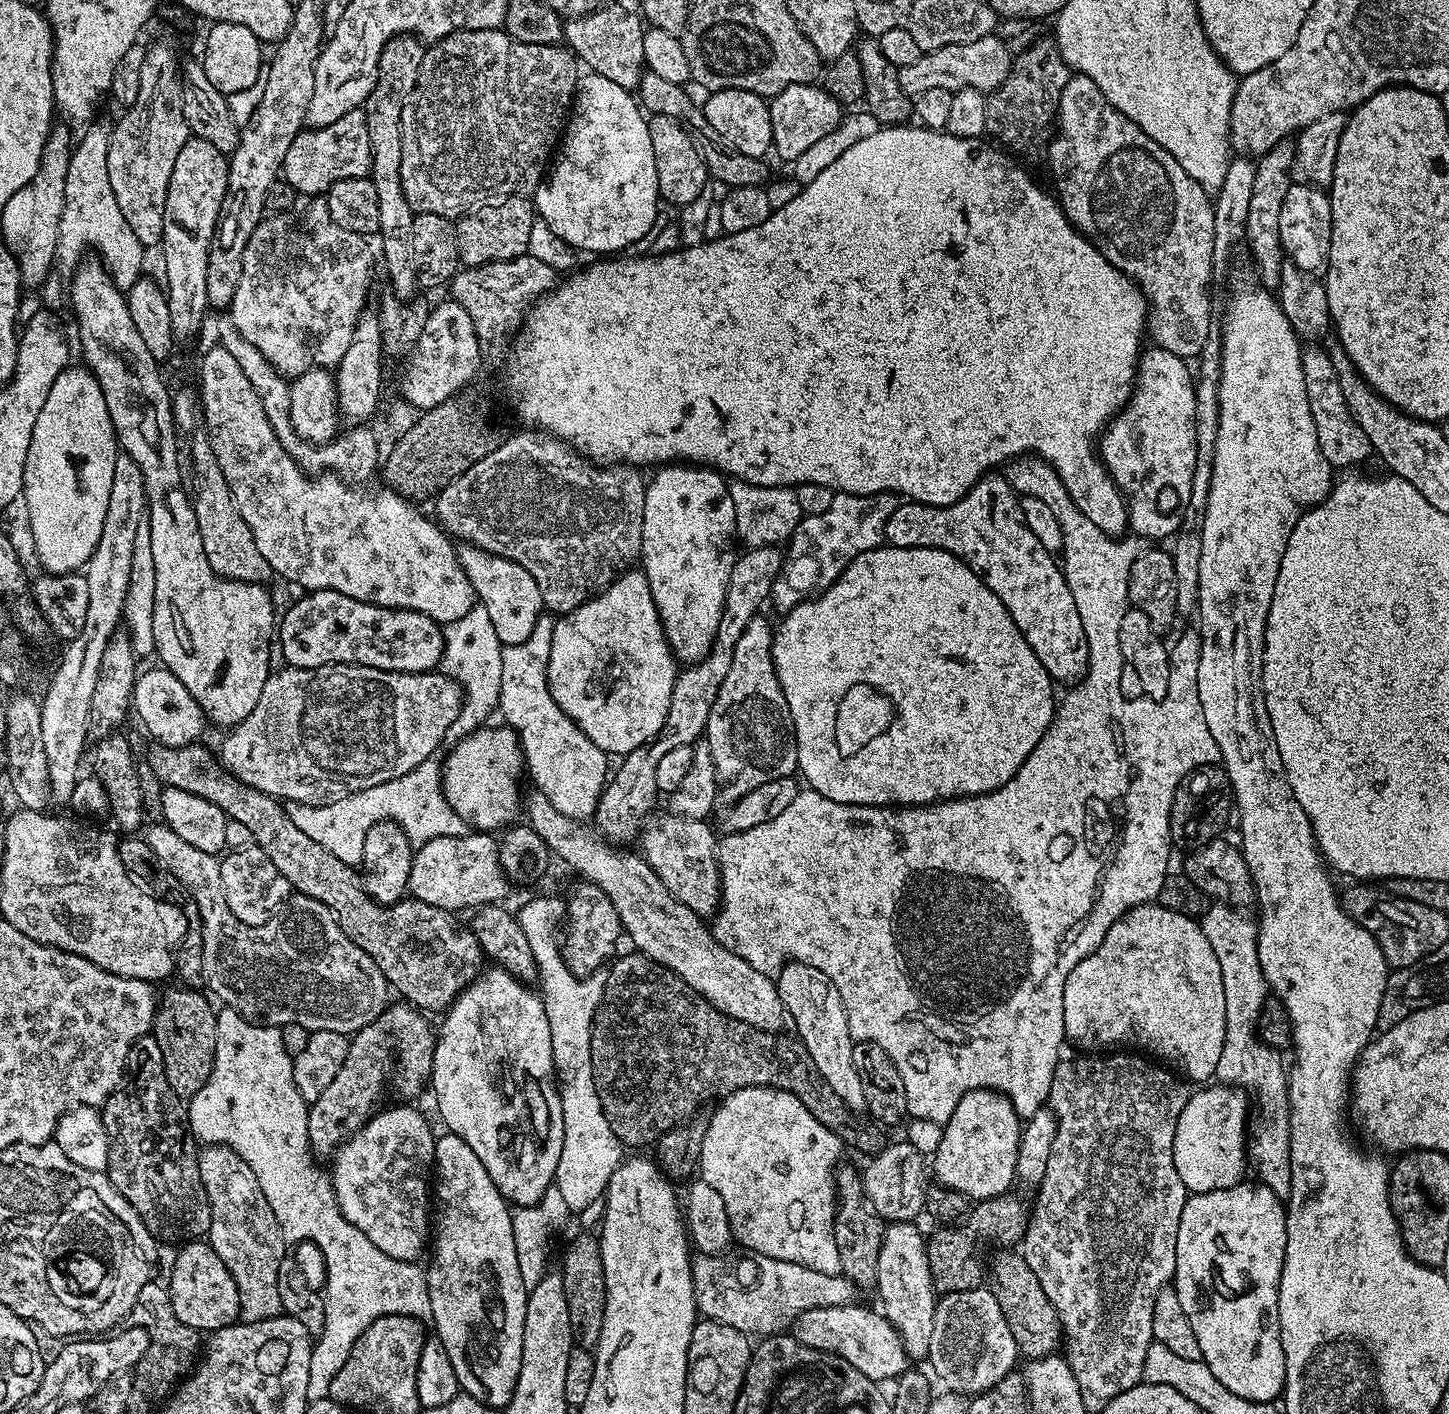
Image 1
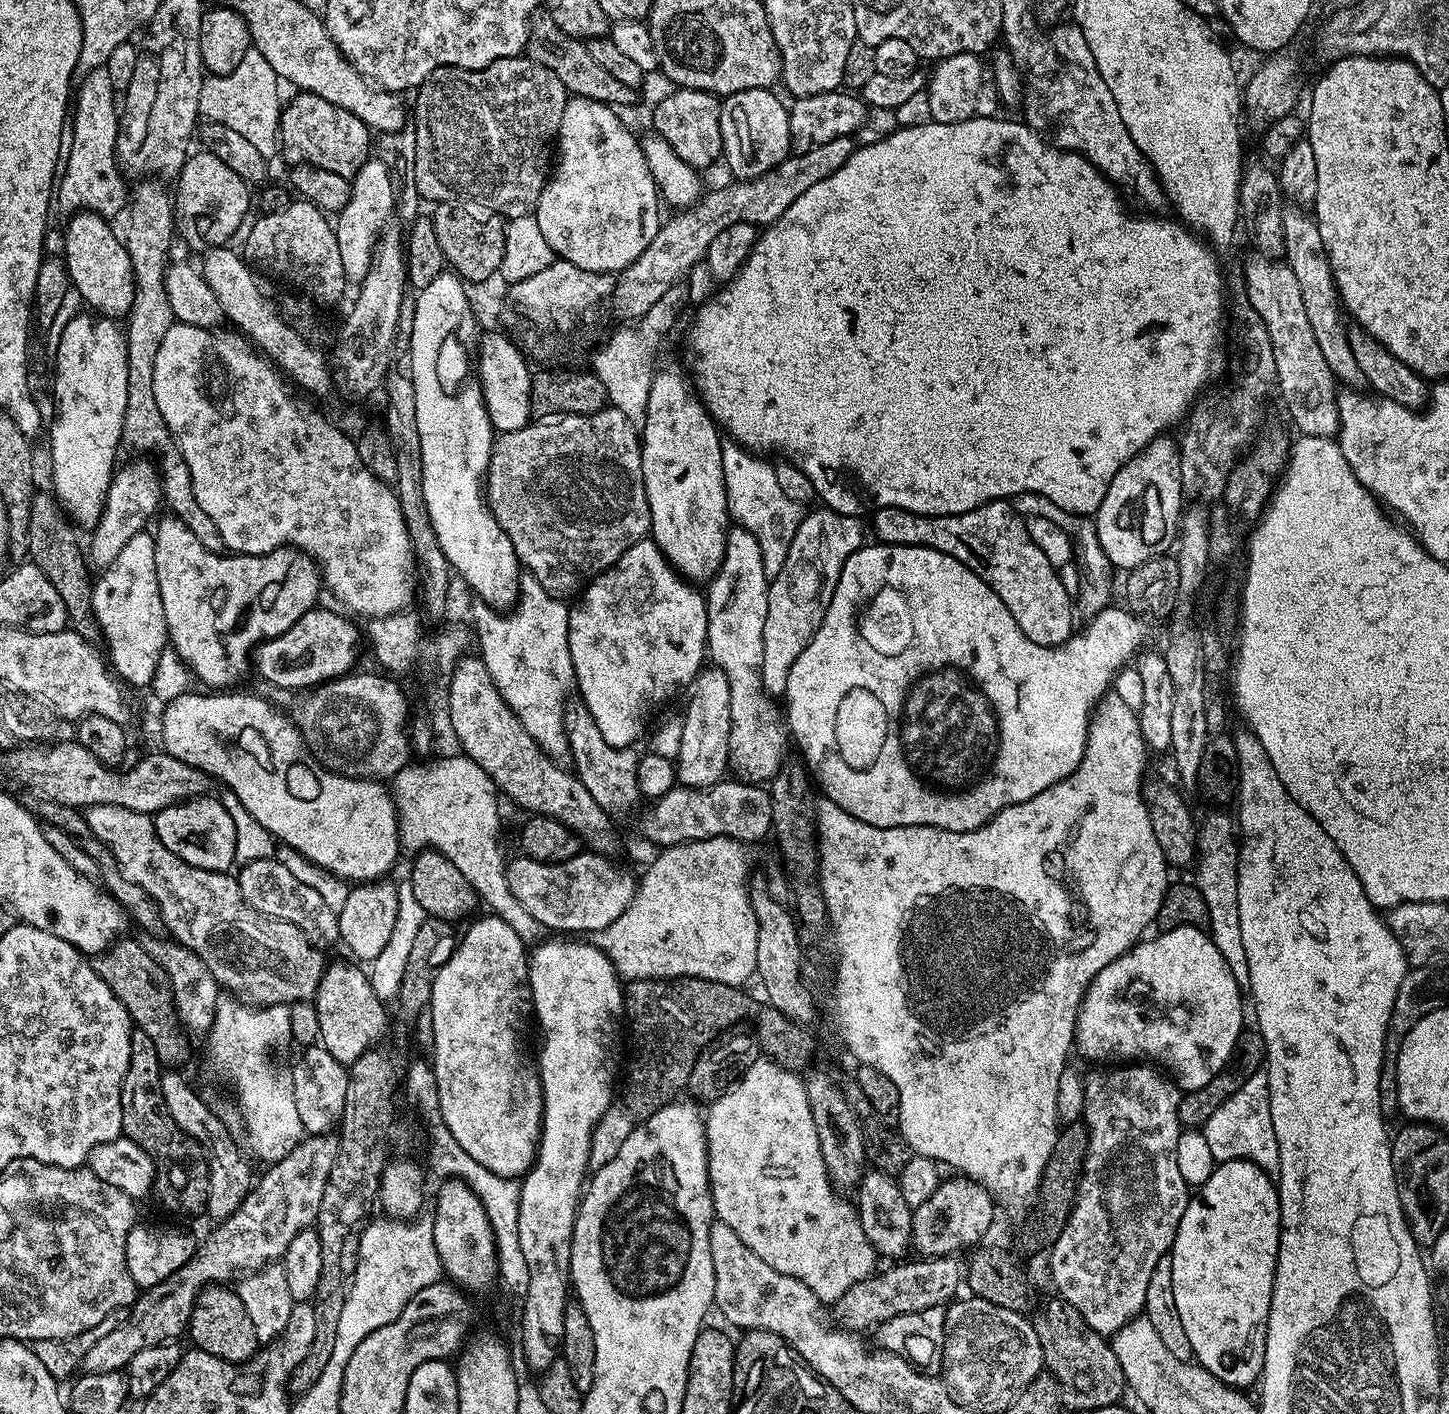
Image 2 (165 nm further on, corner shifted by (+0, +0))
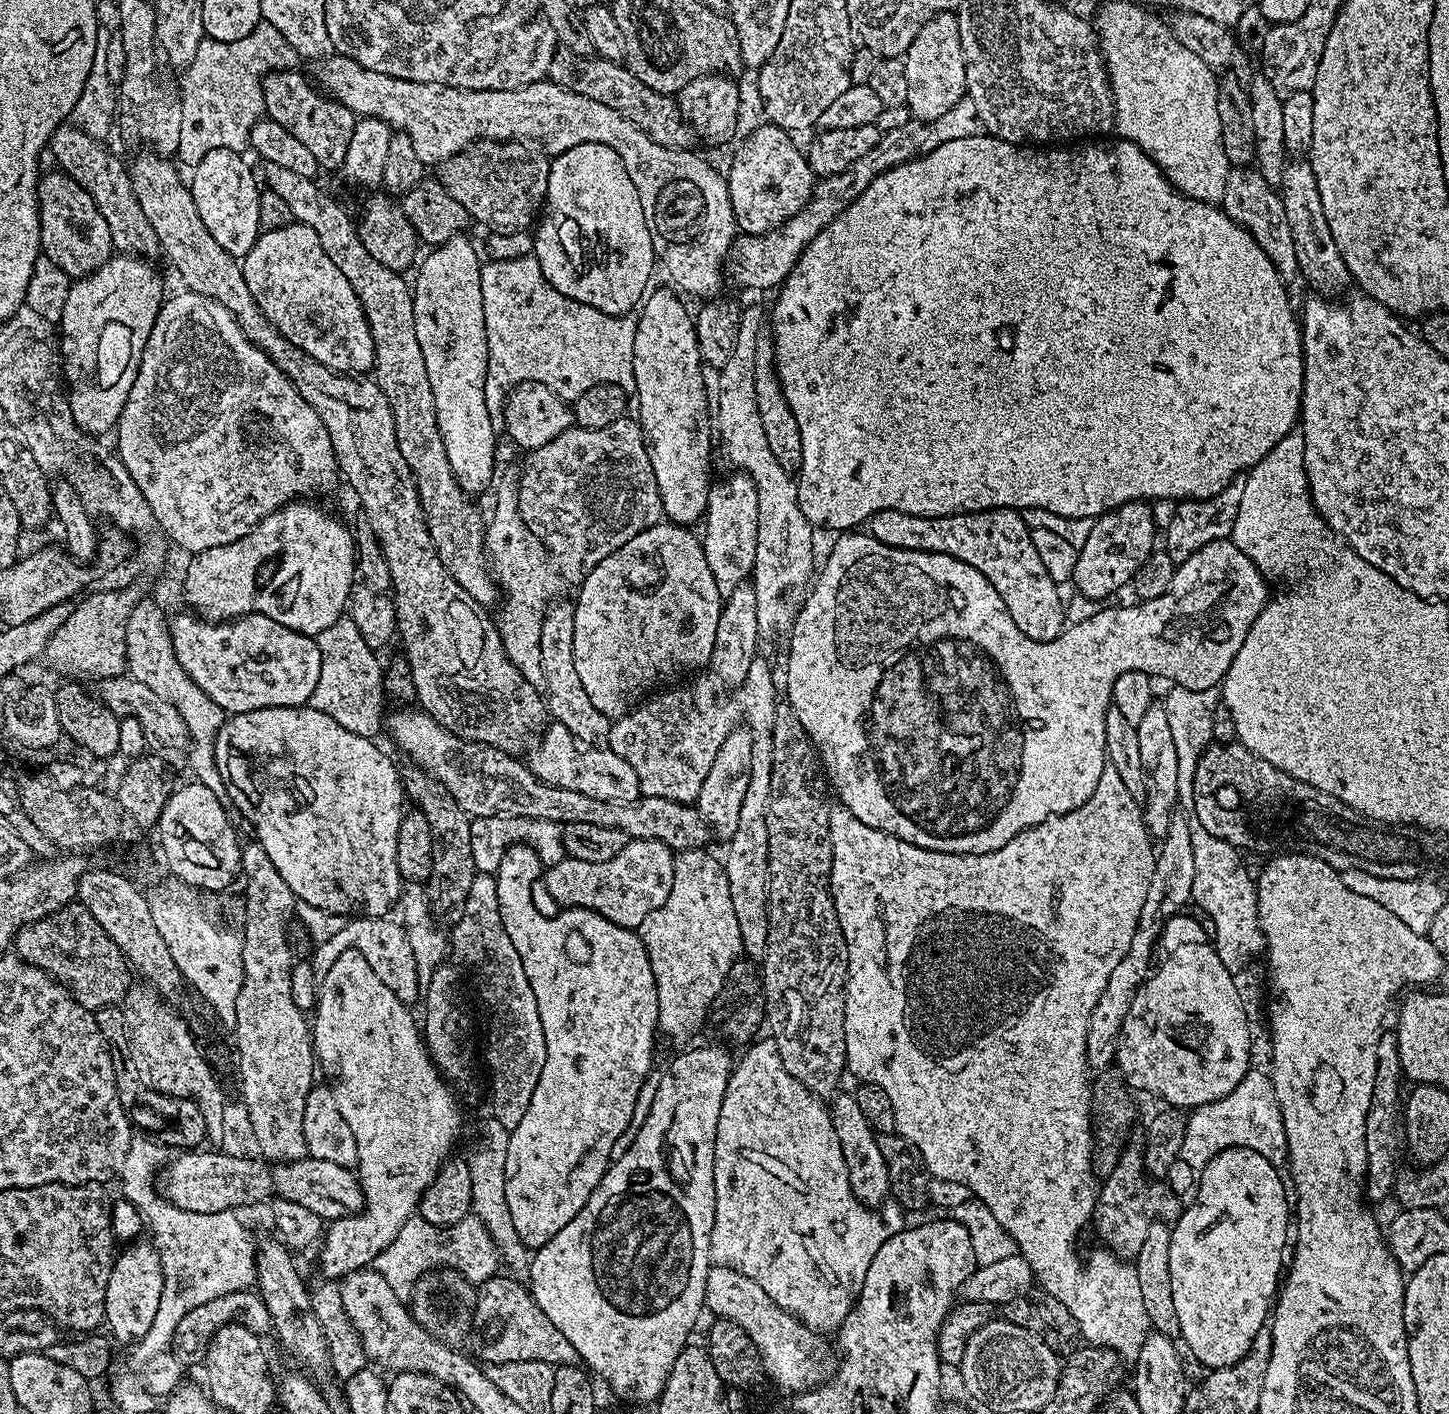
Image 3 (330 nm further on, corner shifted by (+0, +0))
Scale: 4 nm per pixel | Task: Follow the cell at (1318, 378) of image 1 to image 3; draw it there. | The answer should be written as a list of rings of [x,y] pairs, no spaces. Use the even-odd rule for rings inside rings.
[[[1231,169],[1220,206],[1232,221],[1242,225],[1250,233],[1286,282],[1297,279],[1298,260],[1282,197],[1272,184],[1262,178],[1257,169]]]

